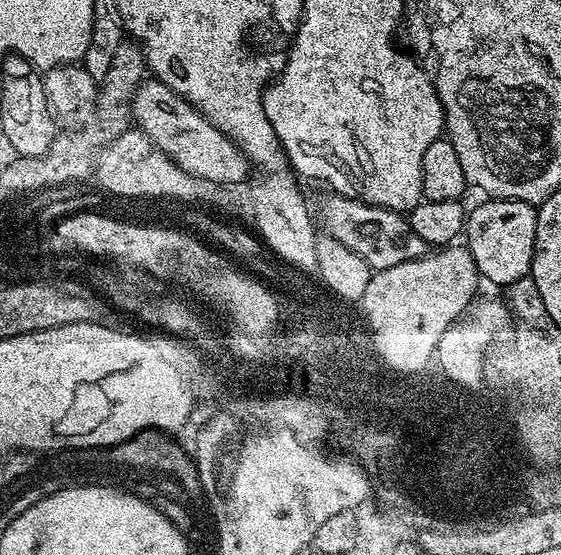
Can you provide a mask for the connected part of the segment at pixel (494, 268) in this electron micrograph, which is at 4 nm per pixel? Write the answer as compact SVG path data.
M517 199L483 200L466 215L466 246L472 255L477 272L492 283L509 285L527 276L532 270L536 248L537 208Z

